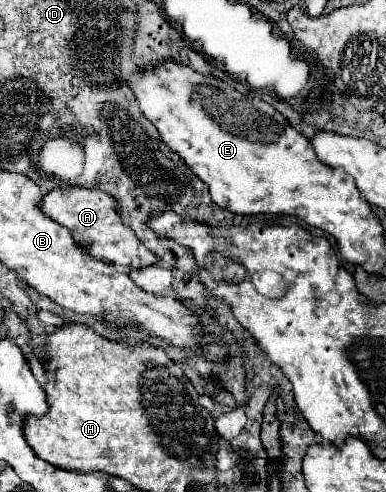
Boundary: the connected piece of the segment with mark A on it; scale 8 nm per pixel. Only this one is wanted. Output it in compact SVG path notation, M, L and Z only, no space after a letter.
M61 185L43 195L39 209L47 217L53 217L53 221L67 227L73 239L81 247L85 247L87 253L93 255L95 259L121 267L149 267L157 263L157 257L139 241L139 237L131 231L131 227L121 223L121 217L115 211L113 197L109 197L103 191Z

